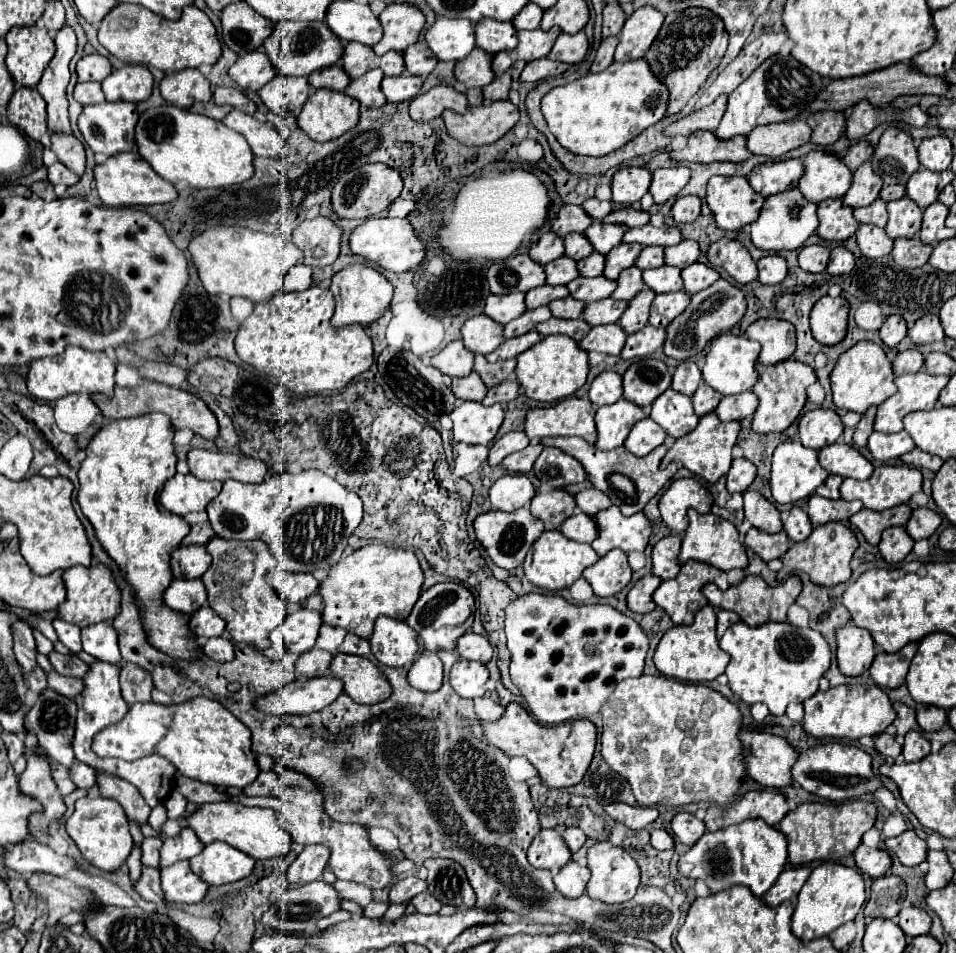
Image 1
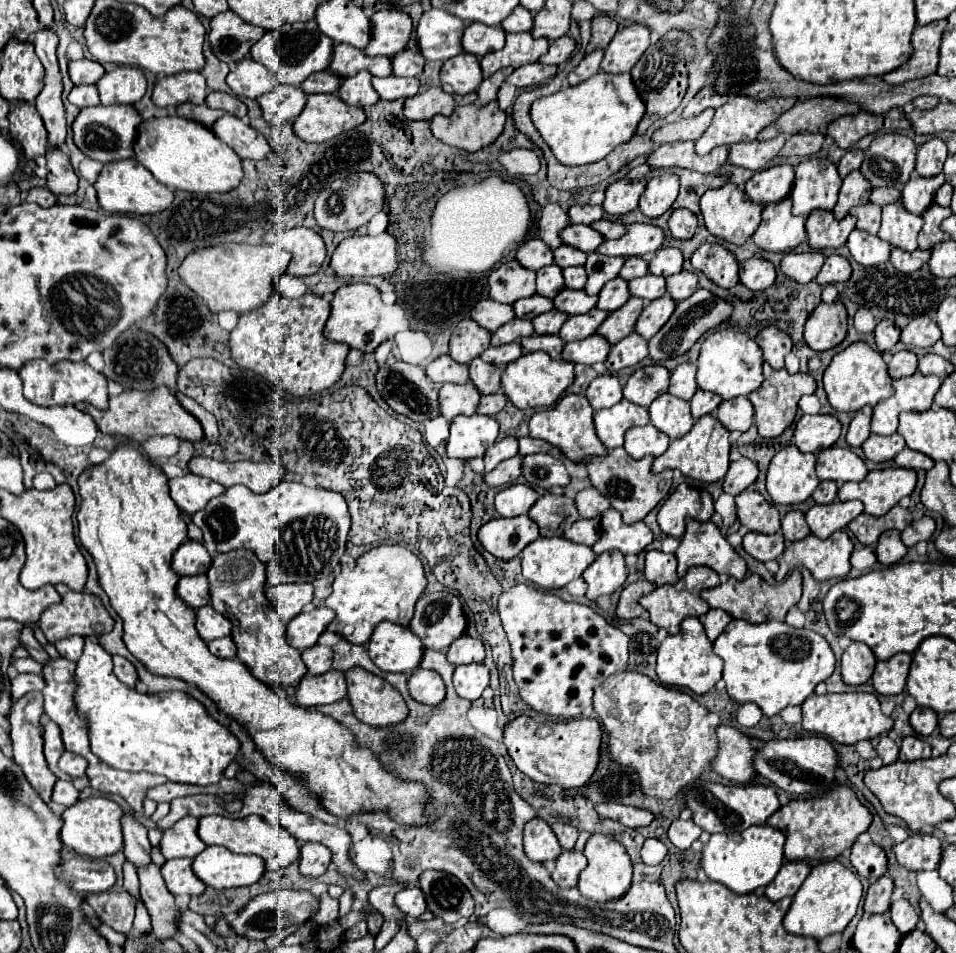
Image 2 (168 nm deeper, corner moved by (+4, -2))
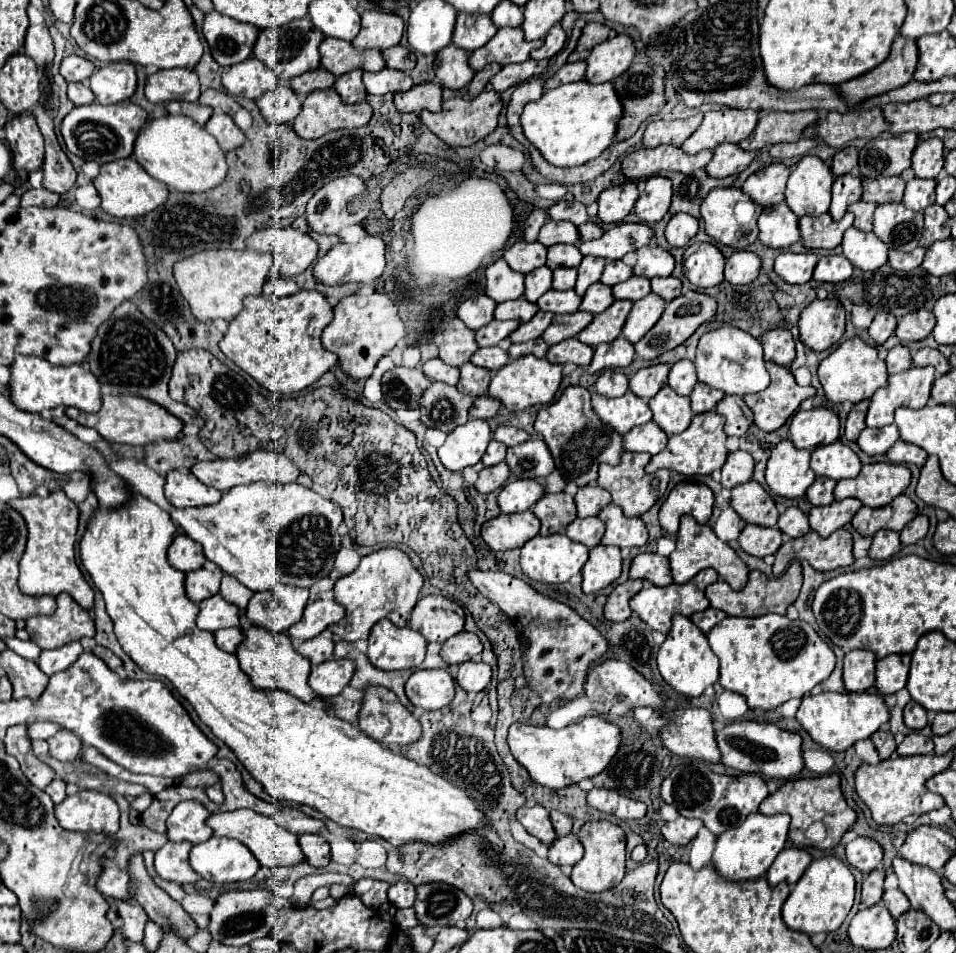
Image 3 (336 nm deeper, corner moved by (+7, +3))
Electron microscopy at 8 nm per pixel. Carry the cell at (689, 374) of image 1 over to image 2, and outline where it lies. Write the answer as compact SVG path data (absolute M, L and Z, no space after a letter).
M680 364L672 376L670 376L670 394L678 396L678 398L684 398L684 400L690 400L694 396L694 392L698 390L698 384L696 384L696 366L694 364Z

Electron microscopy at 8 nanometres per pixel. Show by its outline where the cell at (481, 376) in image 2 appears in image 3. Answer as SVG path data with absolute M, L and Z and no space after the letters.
M465 363L461 367L461 379L457 383L457 389L465 395L471 395L471 397L481 397L487 393L487 387L489 387L489 379L491 379L491 373L487 369L481 369L473 363Z

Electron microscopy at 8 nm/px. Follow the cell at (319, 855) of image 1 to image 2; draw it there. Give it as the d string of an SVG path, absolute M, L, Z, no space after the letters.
M308 842L300 848L300 874L308 878L318 878L326 872L330 864L330 850L322 844Z

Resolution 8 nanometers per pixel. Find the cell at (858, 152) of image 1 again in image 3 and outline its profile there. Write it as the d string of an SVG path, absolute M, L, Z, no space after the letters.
M843 147L841 151L835 153L833 163L831 163L831 171L833 175L847 175L853 171L853 167L857 165L857 149L855 147Z

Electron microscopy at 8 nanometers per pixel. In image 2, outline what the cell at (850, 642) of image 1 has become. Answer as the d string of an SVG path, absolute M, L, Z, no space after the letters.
M850 642L850 646L844 650L842 660L840 660L840 672L842 680L846 684L864 684L876 666L876 656L874 652L860 642Z

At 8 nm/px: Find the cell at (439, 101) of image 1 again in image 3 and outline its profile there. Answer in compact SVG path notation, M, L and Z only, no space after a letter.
M421 83L421 85L413 85L409 91L401 91L401 93L395 93L395 107L399 111L413 111L413 113L419 113L423 109L427 111L441 111L441 87L437 83Z

